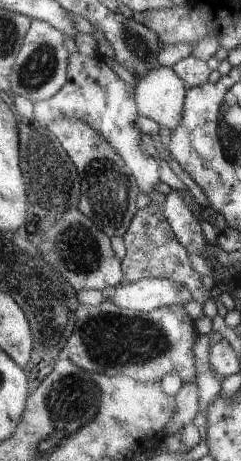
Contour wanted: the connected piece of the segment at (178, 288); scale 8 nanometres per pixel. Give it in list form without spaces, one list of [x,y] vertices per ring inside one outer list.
[[[145,278],[117,287],[114,298],[120,305],[140,312],[174,305],[183,305],[193,299],[191,289],[167,278]]]

